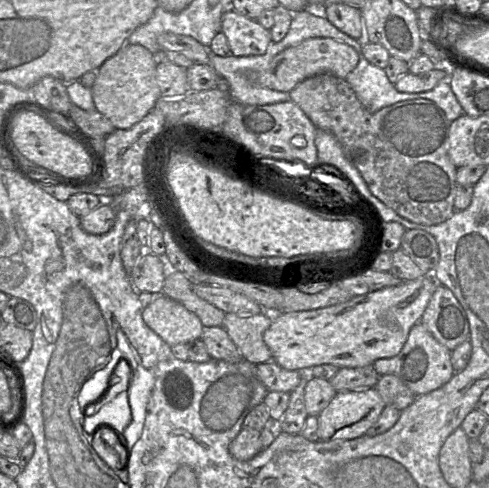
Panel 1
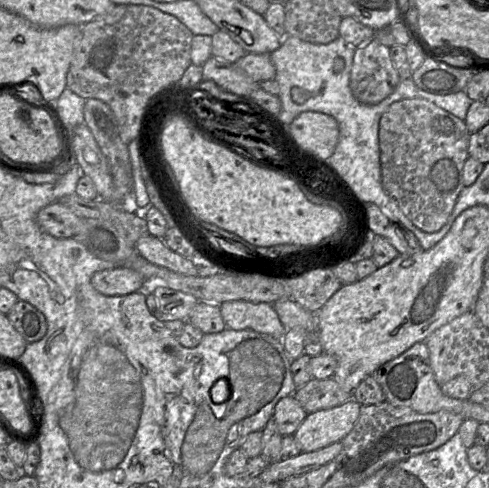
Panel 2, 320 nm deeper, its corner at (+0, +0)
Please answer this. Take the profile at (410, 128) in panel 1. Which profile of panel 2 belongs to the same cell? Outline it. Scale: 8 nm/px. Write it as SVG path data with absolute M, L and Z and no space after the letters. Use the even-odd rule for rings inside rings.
M422 98L395 101L382 114L378 131L382 187L420 230L427 233L439 231L452 213L464 188L463 167L469 157L469 137L463 120Z

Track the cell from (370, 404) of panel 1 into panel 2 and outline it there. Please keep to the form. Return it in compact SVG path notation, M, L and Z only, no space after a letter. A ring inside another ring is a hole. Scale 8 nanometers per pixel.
M354 399L324 410L307 414L293 434L302 453L312 452L340 442L353 428L361 404Z

